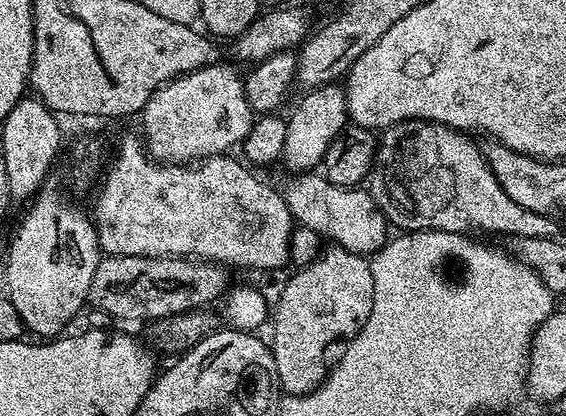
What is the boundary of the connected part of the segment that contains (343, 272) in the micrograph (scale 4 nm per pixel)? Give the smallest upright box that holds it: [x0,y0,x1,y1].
[269,246,373,395]

